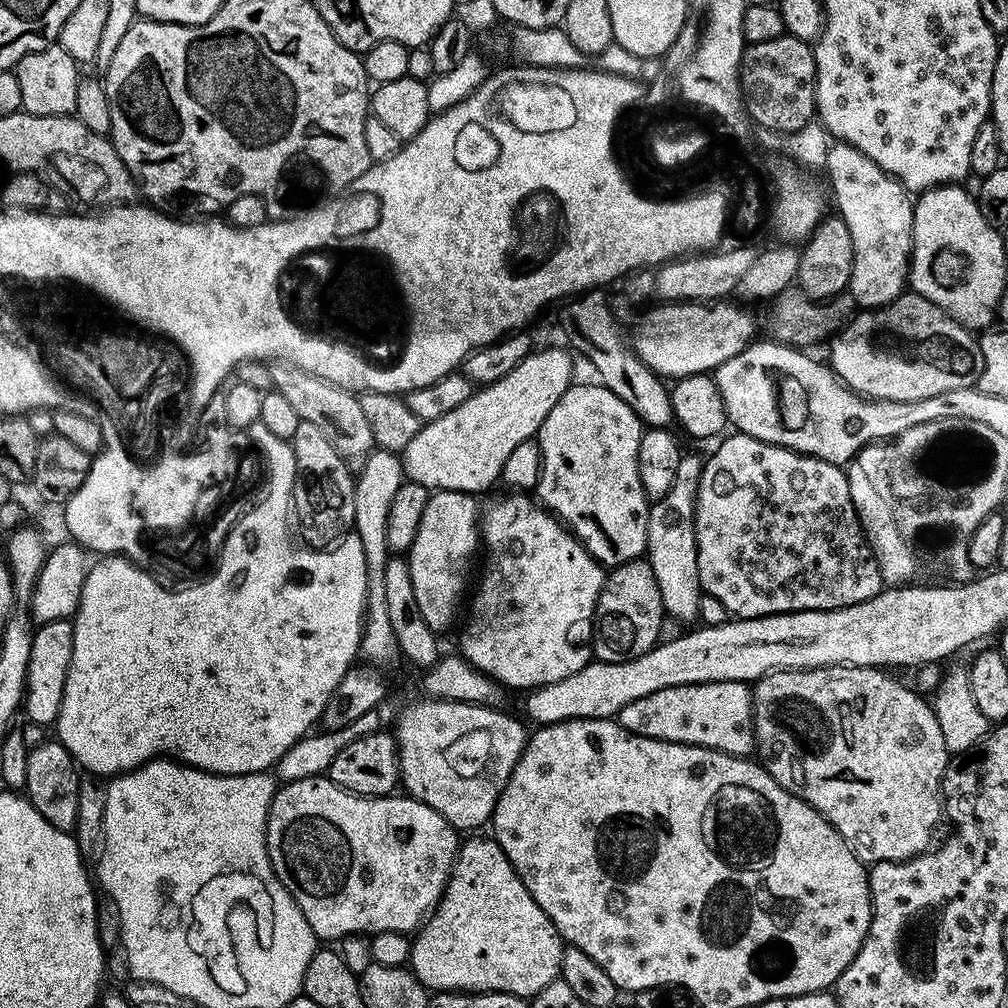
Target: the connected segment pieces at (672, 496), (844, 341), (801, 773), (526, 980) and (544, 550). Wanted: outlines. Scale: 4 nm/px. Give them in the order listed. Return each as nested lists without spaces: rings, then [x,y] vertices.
[[[681,455],[678,474],[674,474],[674,486],[670,486],[661,500],[651,501],[648,510],[646,559],[654,570],[665,613],[680,620],[695,621],[700,614],[702,589],[696,553],[696,495],[703,469],[704,460],[701,457]]]
[[[928,300],[904,303],[884,306],[881,312],[860,316],[856,324],[849,323],[831,341],[832,371],[853,392],[869,400],[918,402],[918,398],[930,398],[942,394],[942,390],[975,385],[984,365],[977,333],[952,320],[951,311],[943,312]]]
[[[829,666],[827,668],[794,668],[791,670],[781,670],[778,672],[769,672],[768,675],[760,677],[755,681],[752,688],[752,723],[754,725],[754,740],[758,745],[759,763],[763,768],[775,778],[776,783],[780,784],[788,792],[793,792],[797,800],[804,800],[814,810],[818,810],[818,814],[822,814],[830,823],[832,829],[837,832],[841,838],[851,846],[858,859],[863,860],[865,865],[871,866],[878,862],[886,862],[887,860],[912,860],[916,856],[920,856],[924,852],[929,851],[933,847],[932,835],[935,834],[935,824],[939,822],[940,816],[942,820],[942,789],[944,786],[944,771],[950,759],[950,753],[946,746],[946,738],[942,738],[942,726],[938,726],[938,718],[936,717],[935,707],[931,703],[928,704],[915,692],[912,688],[907,688],[900,680],[895,680],[892,676],[887,676],[887,671],[878,668],[854,668],[851,666]]]
[[[484,834],[473,835],[476,836],[473,840],[465,839],[461,843],[460,851],[456,853],[456,864],[452,867],[452,877],[448,879],[448,885],[444,888],[440,903],[436,905],[431,915],[423,921],[422,927],[415,933],[414,939],[411,941],[410,971],[420,979],[425,988],[436,994],[458,991],[470,993],[509,992],[511,996],[536,997],[544,987],[550,986],[561,975],[566,941],[554,926],[551,918],[544,913],[542,906],[538,906],[538,902],[534,902],[530,890],[526,890],[526,886],[520,881],[520,876],[514,870],[510,858],[506,858],[502,846],[498,846],[496,839],[489,838],[487,835],[485,835],[486,837],[480,835]]]
[[[508,494],[483,509],[478,521],[482,548],[488,551],[484,564],[488,569],[480,576],[468,625],[460,632],[459,655],[501,685],[532,690],[570,678],[593,659],[593,617],[606,572],[578,537],[568,531],[543,504],[528,494]]]

